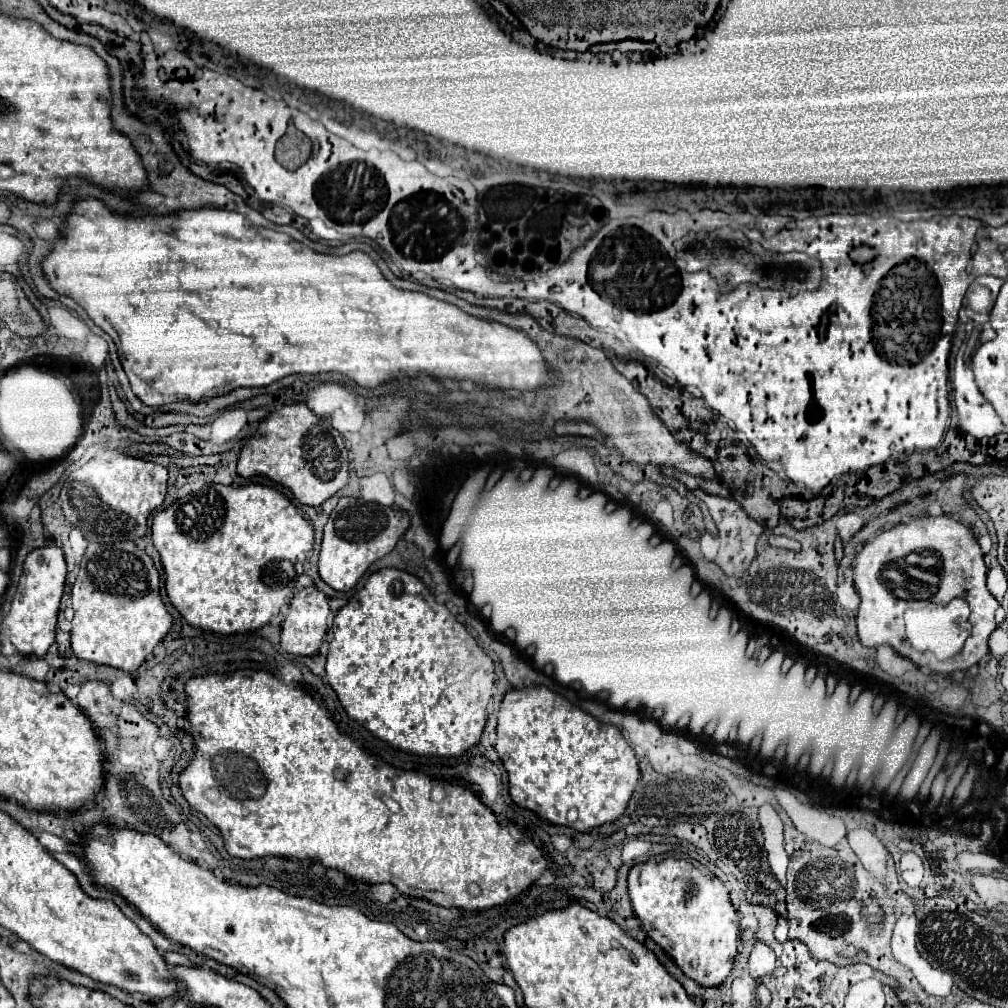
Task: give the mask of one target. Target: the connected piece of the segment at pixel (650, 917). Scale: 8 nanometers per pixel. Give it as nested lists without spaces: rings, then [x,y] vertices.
[[[656,857],[638,863],[628,871],[628,893],[634,915],[640,919],[648,937],[654,939],[674,959],[674,963],[684,971],[686,977],[694,979],[702,987],[716,987],[728,977],[728,973],[732,971],[732,961],[738,953],[736,941],[740,935],[740,923],[730,903],[728,889],[714,873],[692,859]]]

